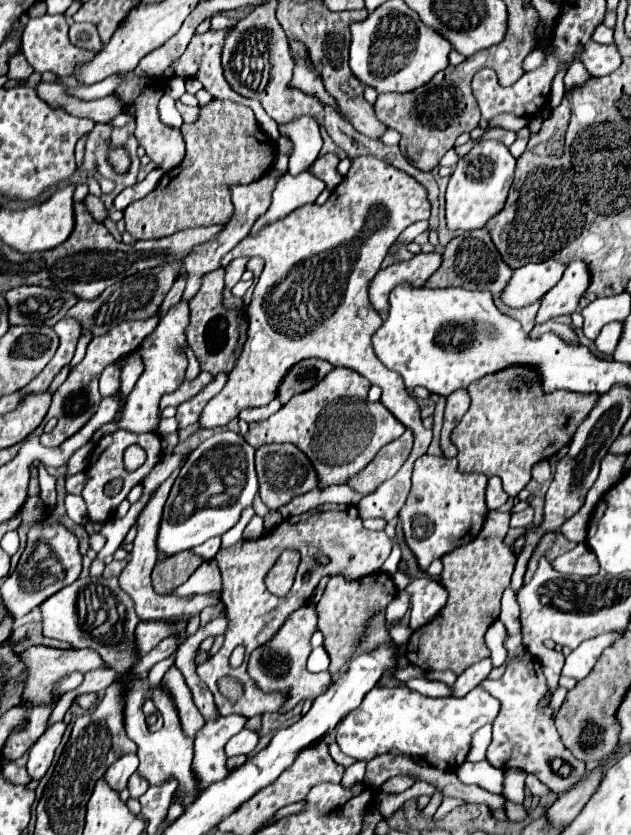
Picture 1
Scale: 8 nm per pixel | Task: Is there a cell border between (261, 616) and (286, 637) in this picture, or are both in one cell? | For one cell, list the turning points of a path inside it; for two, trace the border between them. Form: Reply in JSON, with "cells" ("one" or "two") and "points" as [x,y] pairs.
{"cells":"two","points":[[256,648],[268,643],[279,631],[279,628],[283,627],[287,616],[290,616],[291,612],[295,612],[296,609]]}

